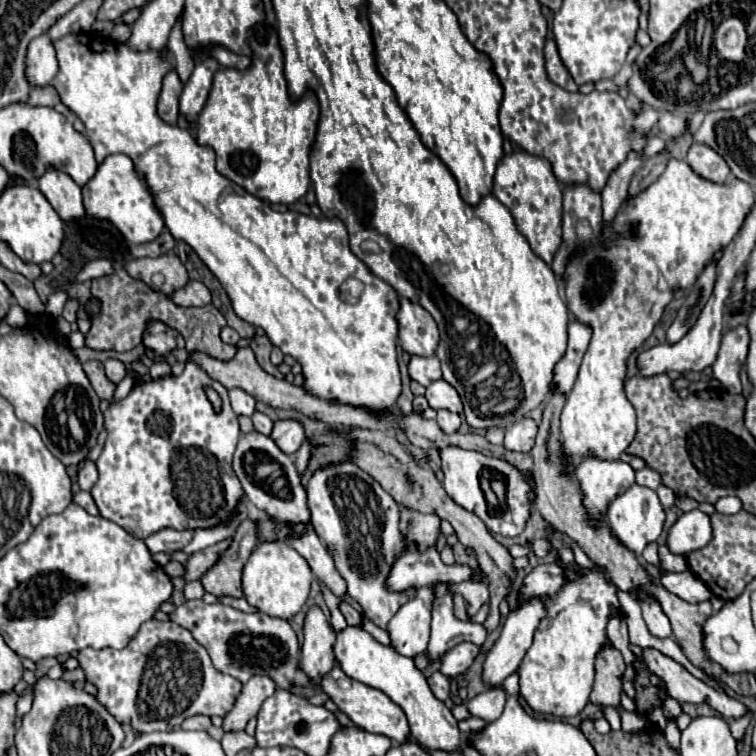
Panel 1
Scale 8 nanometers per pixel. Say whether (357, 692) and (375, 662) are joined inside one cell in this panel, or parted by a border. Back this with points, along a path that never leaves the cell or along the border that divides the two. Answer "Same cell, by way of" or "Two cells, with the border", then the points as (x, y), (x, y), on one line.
Two cells, with the border (341, 667), (342, 671), (350, 679), (360, 681), (364, 685), (374, 687), (374, 689), (379, 689), (388, 696)

